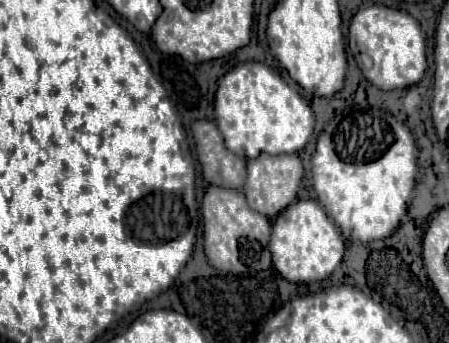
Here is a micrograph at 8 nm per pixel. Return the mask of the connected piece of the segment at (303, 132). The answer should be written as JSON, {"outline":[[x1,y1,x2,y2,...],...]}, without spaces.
{"outline":[[240,63,228,71,218,81,214,111,224,145,242,159,254,159,260,153,300,153,314,133,314,113,308,101,264,63]]}

